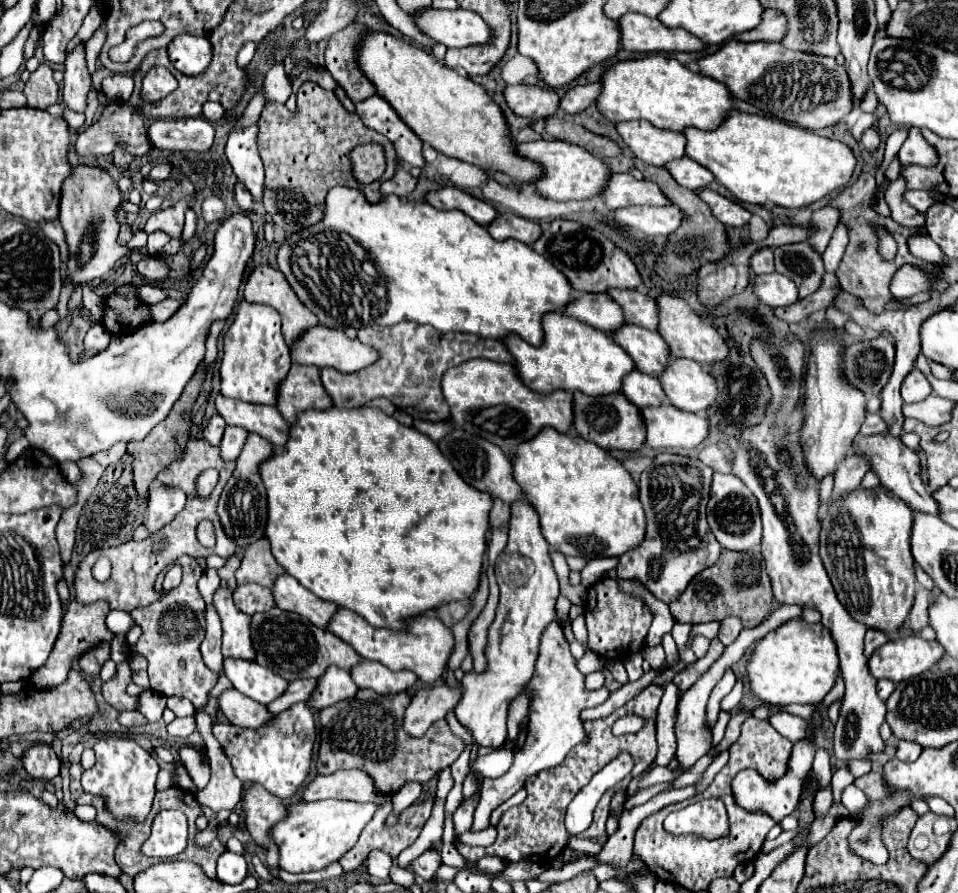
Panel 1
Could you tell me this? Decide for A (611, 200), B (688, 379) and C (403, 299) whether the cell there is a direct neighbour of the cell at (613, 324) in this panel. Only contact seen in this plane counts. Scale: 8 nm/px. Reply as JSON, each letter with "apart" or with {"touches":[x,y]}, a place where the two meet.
{"A":"apart","B":"apart","C":{"touches":[568,303]}}

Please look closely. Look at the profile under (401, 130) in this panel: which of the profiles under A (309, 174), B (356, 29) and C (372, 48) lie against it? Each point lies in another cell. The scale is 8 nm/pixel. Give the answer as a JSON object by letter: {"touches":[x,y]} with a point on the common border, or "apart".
{"A":{"touches":[380,133]},"B":{"touches":[366,99]},"C":{"touches":[400,117]}}

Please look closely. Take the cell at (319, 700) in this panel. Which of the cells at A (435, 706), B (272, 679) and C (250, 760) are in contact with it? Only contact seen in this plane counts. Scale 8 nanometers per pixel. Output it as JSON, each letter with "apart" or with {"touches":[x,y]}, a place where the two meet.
{"A":"apart","B":"apart","C":{"touches":[310,708]}}

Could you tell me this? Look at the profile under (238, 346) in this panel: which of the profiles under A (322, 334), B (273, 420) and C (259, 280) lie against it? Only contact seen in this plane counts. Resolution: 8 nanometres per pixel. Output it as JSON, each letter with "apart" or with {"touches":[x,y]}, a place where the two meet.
{"A":{"touches":[290,353]},"B":{"touches":[246,401]},"C":{"touches":[276,311]}}

